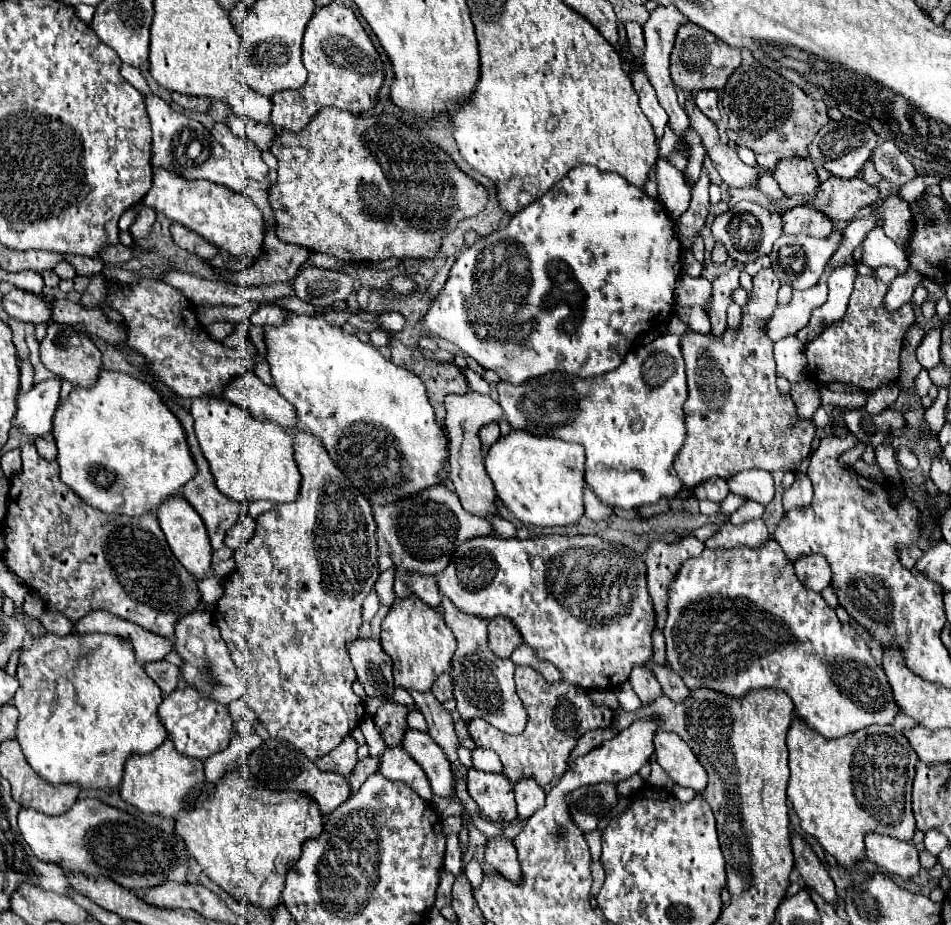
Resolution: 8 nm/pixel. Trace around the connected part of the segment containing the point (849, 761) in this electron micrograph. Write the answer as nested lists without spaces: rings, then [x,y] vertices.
[[[794,718],[788,730],[786,746],[790,752],[788,800],[792,802],[800,818],[802,830],[812,834],[820,842],[820,846],[836,858],[842,868],[852,870],[862,862],[864,838],[868,832],[886,834],[906,842],[912,840],[916,830],[916,820],[912,812],[912,780],[918,756],[910,748],[910,742],[902,736],[902,732],[894,730],[892,726],[868,726],[844,738],[824,740],[816,736],[816,732],[810,732],[806,724]]]

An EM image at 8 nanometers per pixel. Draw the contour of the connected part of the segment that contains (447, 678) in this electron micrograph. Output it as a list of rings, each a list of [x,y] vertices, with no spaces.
[[[442,674],[436,682],[434,682],[434,688],[432,688],[432,694],[440,700],[440,702],[446,702],[446,700],[452,700],[454,694],[452,694],[452,674]]]

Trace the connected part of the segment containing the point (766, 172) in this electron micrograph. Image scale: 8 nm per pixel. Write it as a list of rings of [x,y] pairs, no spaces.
[[[784,158],[774,168],[760,168],[760,176],[770,176],[786,194],[814,194],[818,178],[810,158]]]

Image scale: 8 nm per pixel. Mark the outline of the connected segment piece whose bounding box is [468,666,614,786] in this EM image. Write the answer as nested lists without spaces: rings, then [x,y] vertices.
[[[530,666],[516,668],[516,692],[528,712],[528,724],[520,736],[498,732],[498,728],[486,724],[484,720],[468,722],[470,738],[478,748],[490,748],[500,756],[504,774],[510,782],[518,782],[520,778],[534,778],[540,786],[546,786],[552,778],[566,772],[568,758],[576,748],[580,736],[590,730],[608,728],[614,720],[614,712],[608,706],[596,706],[588,698],[586,690],[562,682],[548,684],[542,674],[538,674]]]

